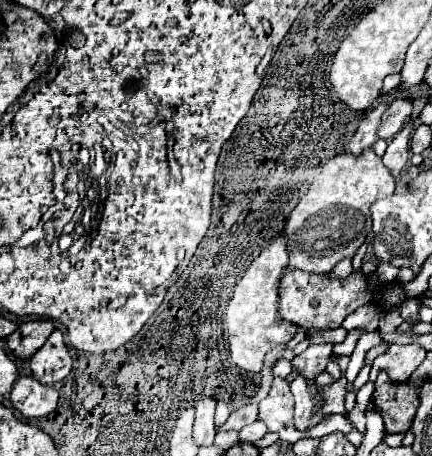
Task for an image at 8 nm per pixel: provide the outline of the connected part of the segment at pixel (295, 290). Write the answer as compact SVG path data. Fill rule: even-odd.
M291 272L285 274L279 286L279 314L283 320L293 322L303 328L339 328L343 318L351 314L355 308L377 302L385 286L381 286L379 292L371 292L365 274L355 274L345 280L333 280L325 274L307 274L307 272ZM381 292L381 294L379 294Z

